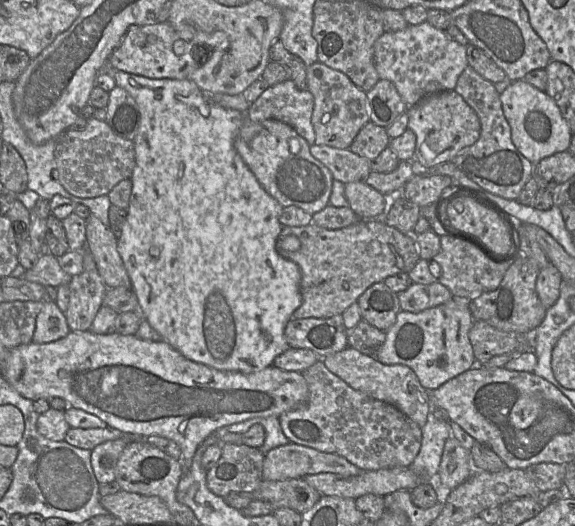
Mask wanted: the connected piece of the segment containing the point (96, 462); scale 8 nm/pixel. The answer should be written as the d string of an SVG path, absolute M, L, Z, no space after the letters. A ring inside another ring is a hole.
M124 436L116 440L106 441L91 450L91 465L97 481L109 483L115 480L115 469L123 449L133 441L134 436Z

